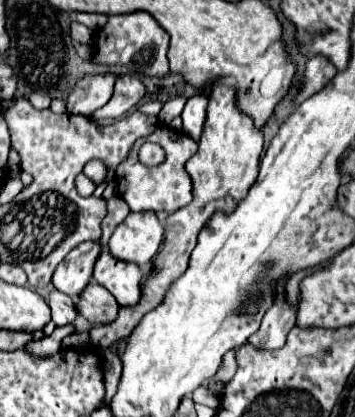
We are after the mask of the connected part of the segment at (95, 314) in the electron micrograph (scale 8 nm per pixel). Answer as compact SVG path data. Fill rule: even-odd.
M89 283L81 291L79 301L75 303L75 309L79 315L83 315L93 325L111 323L119 313L119 305L115 297L99 283Z

